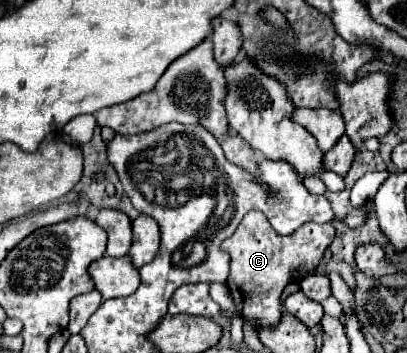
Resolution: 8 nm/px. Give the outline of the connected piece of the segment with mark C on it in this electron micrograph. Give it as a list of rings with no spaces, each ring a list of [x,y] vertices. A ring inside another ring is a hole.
[[[249,211],[239,223],[237,231],[223,241],[223,249],[231,255],[231,273],[229,273],[229,291],[235,303],[235,313],[239,317],[255,319],[257,327],[275,325],[281,319],[281,293],[287,283],[295,281],[293,271],[297,267],[307,267],[313,271],[325,249],[335,237],[331,223],[315,225],[305,223],[291,235],[277,235],[267,223],[267,217],[261,211]]]

